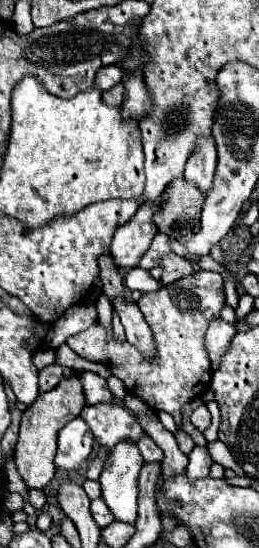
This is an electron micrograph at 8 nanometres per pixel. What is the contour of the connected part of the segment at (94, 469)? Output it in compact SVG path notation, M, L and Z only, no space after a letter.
M98 450L98 454L96 454L96 458L90 462L90 466L88 466L88 472L86 472L86 476L88 476L88 480L98 480L100 478L100 472L102 472L102 464L104 464L104 460L106 460L106 450Z

